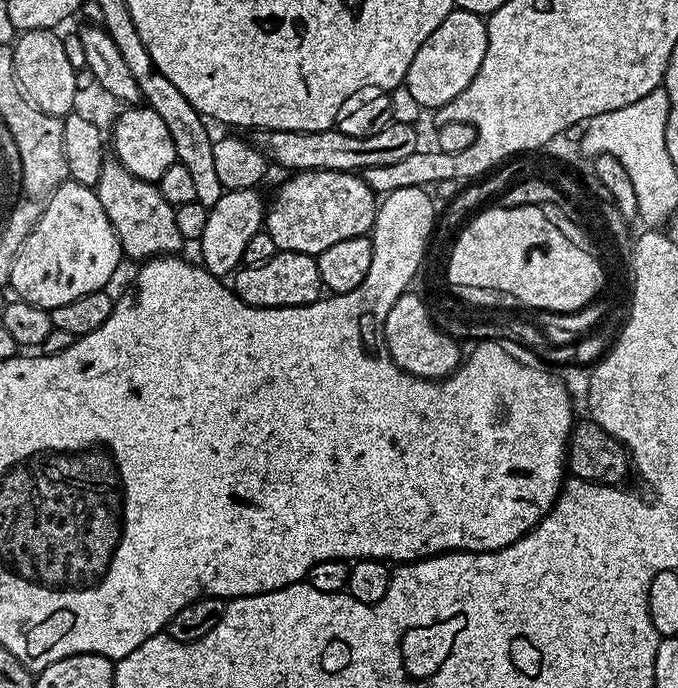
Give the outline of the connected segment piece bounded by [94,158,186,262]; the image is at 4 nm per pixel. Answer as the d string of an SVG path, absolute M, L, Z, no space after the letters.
M105 159L94 191L98 202L102 202L102 210L106 210L106 218L110 218L110 226L114 226L121 253L127 259L129 256L135 262L143 262L157 256L171 256L185 247L182 234L178 234L178 222L174 222L176 210L172 204L162 198L153 181L138 179L119 159Z

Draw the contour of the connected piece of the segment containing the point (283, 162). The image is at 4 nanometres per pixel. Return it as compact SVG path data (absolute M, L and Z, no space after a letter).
M391 123L369 136L342 134L333 126L326 130L299 132L298 130L260 130L255 133L254 143L269 161L289 173L313 172L314 170L338 170L359 173L365 168L390 166L390 162L402 162L402 158L417 155L416 131L410 124Z

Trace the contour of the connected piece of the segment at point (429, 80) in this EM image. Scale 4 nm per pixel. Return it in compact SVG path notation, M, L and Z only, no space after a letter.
M456 8L440 23L438 30L434 30L434 34L430 34L430 38L418 46L418 54L414 54L414 62L410 62L403 85L409 88L415 101L424 110L440 110L446 104L459 101L468 91L470 82L474 82L474 74L478 74L478 66L482 66L482 58L486 58L487 41L485 17Z

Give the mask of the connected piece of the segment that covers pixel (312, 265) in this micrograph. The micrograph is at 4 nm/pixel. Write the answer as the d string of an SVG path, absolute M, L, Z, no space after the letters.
M277 251L270 262L237 268L231 277L230 288L236 293L237 300L249 304L251 308L302 308L321 299L325 291L315 256L281 251Z

